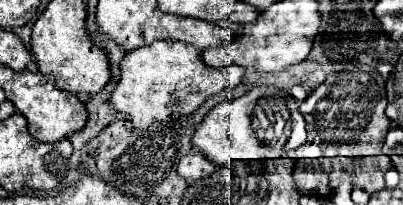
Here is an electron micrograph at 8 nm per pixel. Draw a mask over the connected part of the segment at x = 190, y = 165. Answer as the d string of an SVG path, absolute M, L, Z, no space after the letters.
M190 151L186 157L180 159L178 163L178 173L186 179L186 181L198 181L202 177L208 177L214 171L214 163L210 159L206 159L200 151Z

